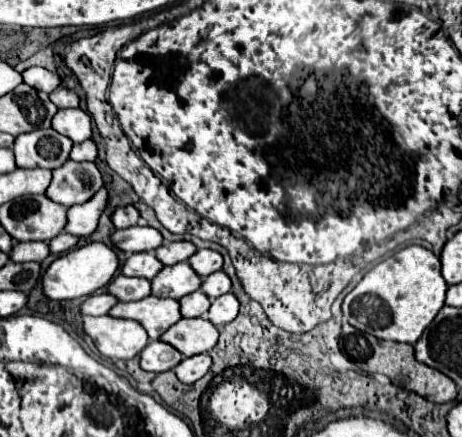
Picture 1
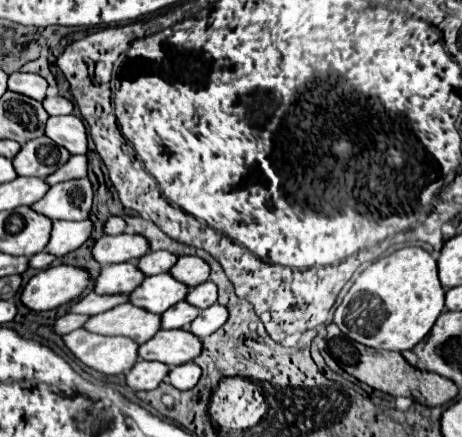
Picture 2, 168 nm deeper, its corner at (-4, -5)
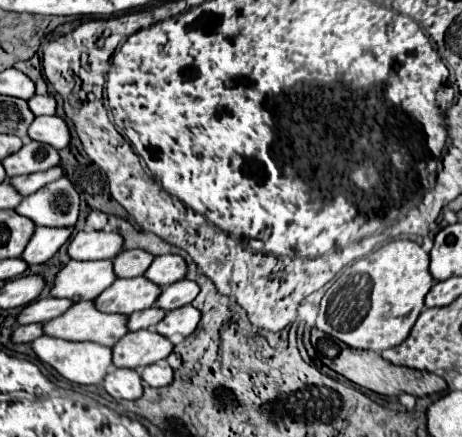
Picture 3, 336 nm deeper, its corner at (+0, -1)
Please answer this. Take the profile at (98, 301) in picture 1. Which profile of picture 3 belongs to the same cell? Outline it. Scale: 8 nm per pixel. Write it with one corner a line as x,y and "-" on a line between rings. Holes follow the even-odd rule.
42,324
18,326
18,328
14,330
14,334
12,334
12,340
14,340
14,342
32,342
32,340
44,336
44,334
40,332
40,328
42,328

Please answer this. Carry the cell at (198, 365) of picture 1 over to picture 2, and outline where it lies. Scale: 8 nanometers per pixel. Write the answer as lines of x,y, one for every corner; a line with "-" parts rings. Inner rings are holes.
194,362
172,366
168,370
168,382
178,390
190,390
200,380
200,368
196,368

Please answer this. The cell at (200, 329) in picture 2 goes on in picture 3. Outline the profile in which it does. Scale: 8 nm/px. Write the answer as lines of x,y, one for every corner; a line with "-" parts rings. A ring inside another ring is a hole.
184,306
170,310
162,322
158,322
156,332
170,338
174,344
180,344
184,336
190,336
200,324
200,310
194,306

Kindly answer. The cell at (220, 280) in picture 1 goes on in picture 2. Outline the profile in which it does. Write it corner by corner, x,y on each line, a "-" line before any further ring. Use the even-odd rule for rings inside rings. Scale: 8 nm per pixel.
210,280
208,282
202,282
202,284
194,286
186,294
184,300
188,300
188,304
196,306
198,310
204,310
204,308
208,308
208,306
212,306
216,302
216,286

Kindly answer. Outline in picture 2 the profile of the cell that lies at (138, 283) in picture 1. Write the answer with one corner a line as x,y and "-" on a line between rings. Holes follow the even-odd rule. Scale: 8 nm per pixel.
88,292
84,296
80,296
76,302
70,304
68,312
70,314
86,314
86,316
94,316
100,314
108,308
114,308
116,304
124,304
128,302
128,296
96,296
94,292

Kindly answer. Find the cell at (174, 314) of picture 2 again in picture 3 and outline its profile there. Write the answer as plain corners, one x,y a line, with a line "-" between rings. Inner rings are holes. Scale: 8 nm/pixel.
148,308
148,310
140,310
140,312
134,312
128,320
128,328
134,332
134,330
142,330
142,328
152,328
152,324
156,324
156,320
164,320
166,312
162,308

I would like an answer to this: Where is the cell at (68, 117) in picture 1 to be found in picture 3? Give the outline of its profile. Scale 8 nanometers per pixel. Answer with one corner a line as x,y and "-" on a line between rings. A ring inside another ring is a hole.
36,116
32,126
28,128
28,136
32,140
50,144
58,150
70,146
70,128
60,116

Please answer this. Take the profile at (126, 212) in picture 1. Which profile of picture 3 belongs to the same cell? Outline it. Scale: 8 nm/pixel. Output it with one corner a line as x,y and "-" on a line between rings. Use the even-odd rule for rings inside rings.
90,212
86,224
92,228
92,230
104,230
108,226
108,216
104,212

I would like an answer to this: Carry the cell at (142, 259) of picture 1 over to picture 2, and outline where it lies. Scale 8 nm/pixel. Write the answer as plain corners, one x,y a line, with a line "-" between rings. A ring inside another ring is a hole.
132,262
100,266
100,274
94,278
96,294
128,294
136,284
144,280
144,274

